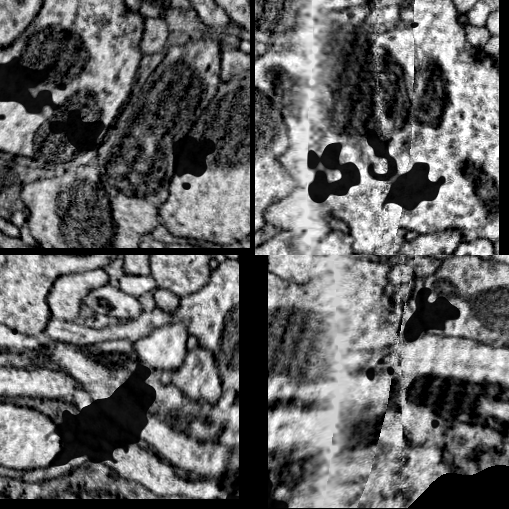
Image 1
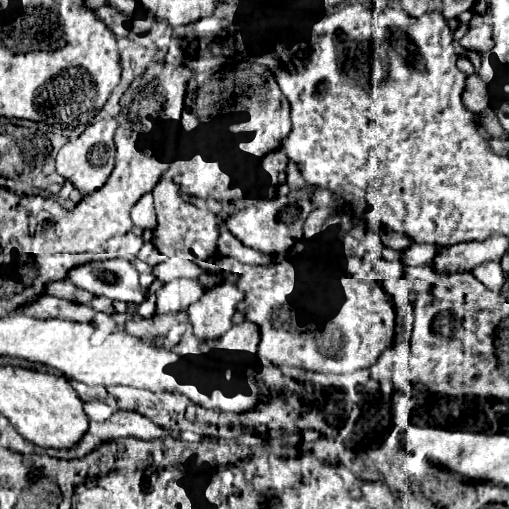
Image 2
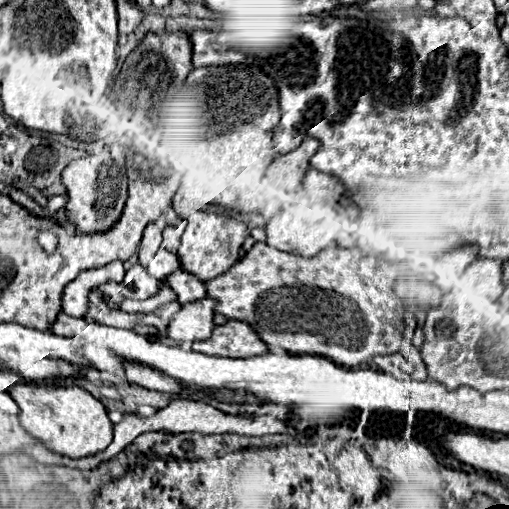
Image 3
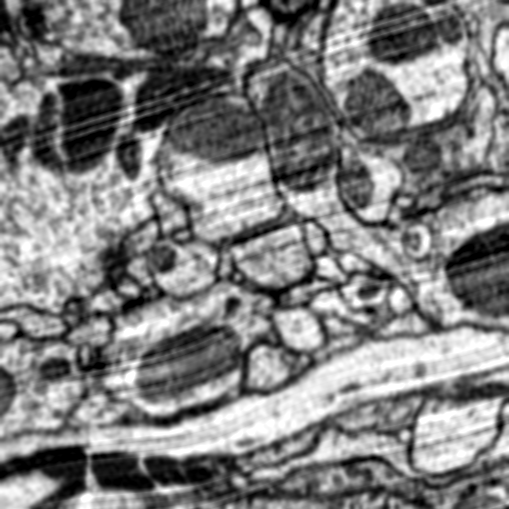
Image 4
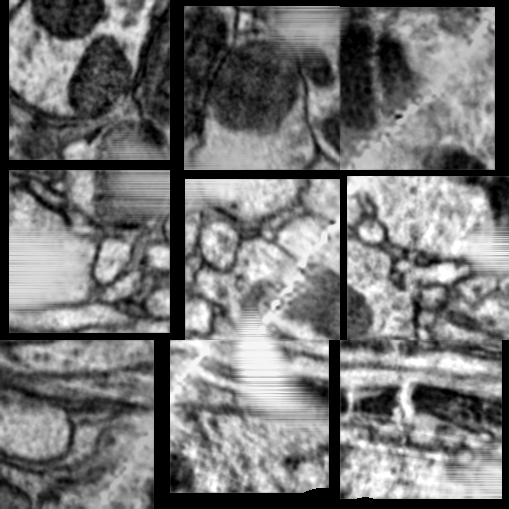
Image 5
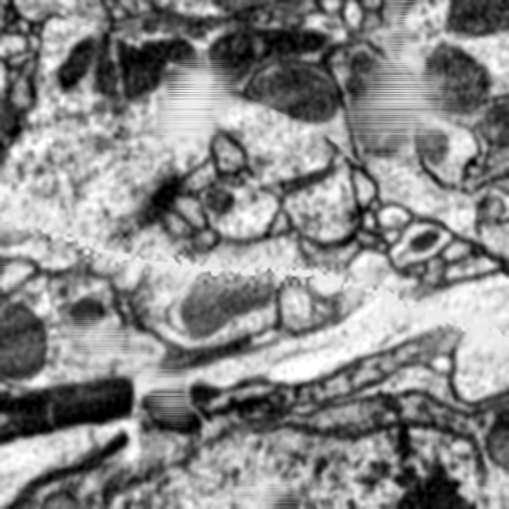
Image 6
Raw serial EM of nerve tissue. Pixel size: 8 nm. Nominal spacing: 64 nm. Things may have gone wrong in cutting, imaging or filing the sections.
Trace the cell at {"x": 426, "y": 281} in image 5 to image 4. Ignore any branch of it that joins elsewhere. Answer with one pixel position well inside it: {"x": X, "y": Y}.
{"x": 33, "y": 325}

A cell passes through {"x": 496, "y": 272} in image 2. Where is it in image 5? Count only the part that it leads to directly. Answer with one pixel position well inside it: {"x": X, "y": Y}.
{"x": 473, "y": 288}

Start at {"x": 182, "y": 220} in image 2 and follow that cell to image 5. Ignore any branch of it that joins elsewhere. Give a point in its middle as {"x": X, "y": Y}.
{"x": 218, "y": 240}

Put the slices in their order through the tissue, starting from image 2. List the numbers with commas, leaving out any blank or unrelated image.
2, 6, 4, 3, 1, 5

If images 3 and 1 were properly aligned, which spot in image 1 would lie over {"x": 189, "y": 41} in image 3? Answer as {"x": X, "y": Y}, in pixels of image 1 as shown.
{"x": 215, "y": 57}

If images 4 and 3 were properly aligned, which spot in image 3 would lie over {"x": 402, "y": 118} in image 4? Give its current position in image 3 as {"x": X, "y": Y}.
{"x": 68, "y": 118}

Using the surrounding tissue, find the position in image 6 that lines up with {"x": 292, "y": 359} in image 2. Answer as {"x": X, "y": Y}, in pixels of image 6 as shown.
{"x": 243, "y": 330}

